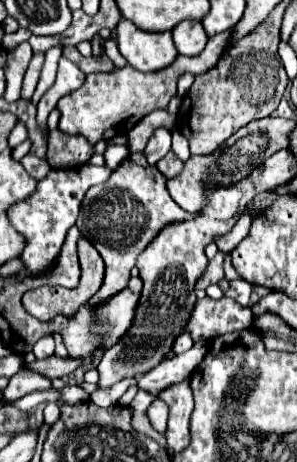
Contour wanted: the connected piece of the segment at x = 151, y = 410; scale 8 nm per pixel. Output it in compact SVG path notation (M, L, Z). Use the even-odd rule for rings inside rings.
M156 397L147 410L147 416L150 422L152 422L152 426L154 426L160 434L165 434L169 417L168 405Z

